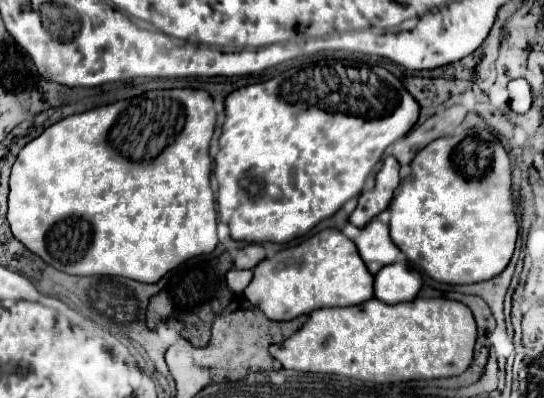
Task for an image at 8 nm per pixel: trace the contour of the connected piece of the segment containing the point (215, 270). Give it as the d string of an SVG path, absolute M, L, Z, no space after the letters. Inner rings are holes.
M228 252L220 256L200 256L192 258L170 272L168 284L156 296L150 298L146 308L146 324L154 328L158 322L168 322L170 326L178 328L180 334L190 340L194 346L204 346L210 338L212 320L230 304L232 292L226 286L224 274L232 268L232 258Z

